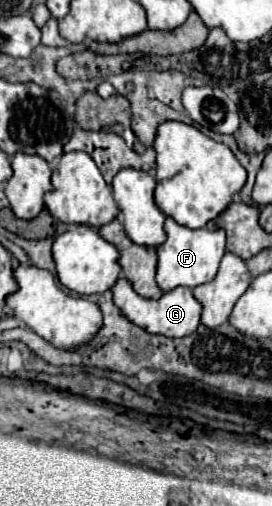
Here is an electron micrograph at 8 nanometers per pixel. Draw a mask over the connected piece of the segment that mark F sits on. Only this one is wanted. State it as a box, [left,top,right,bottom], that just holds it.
[156,218,226,292]

